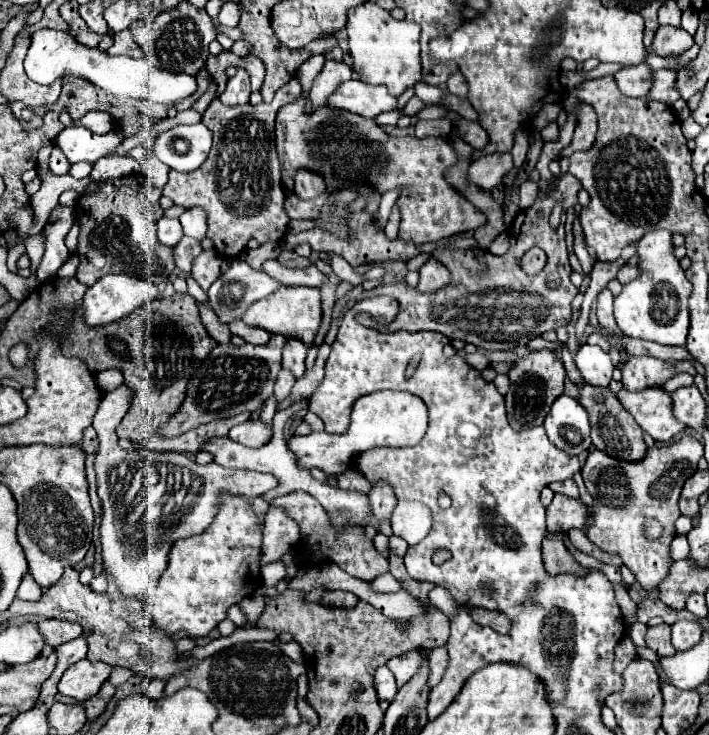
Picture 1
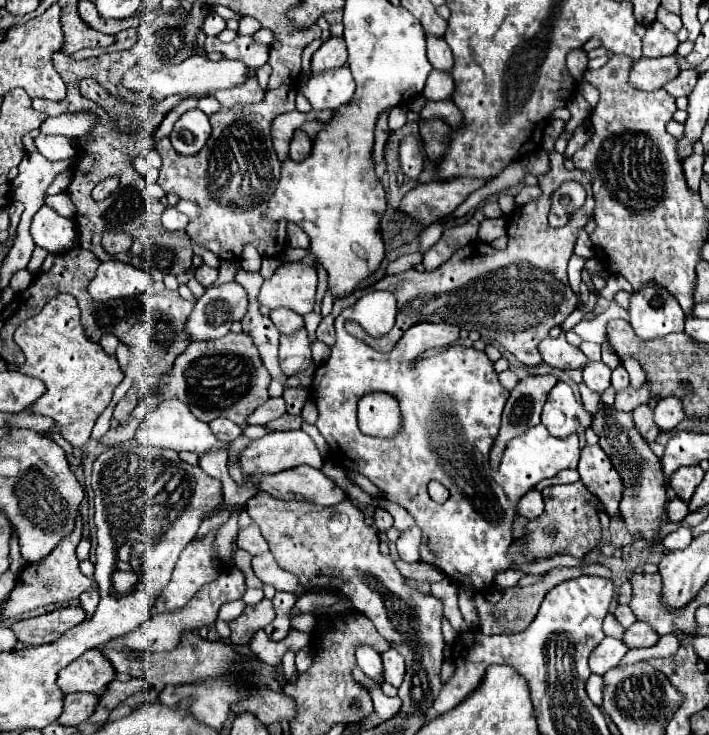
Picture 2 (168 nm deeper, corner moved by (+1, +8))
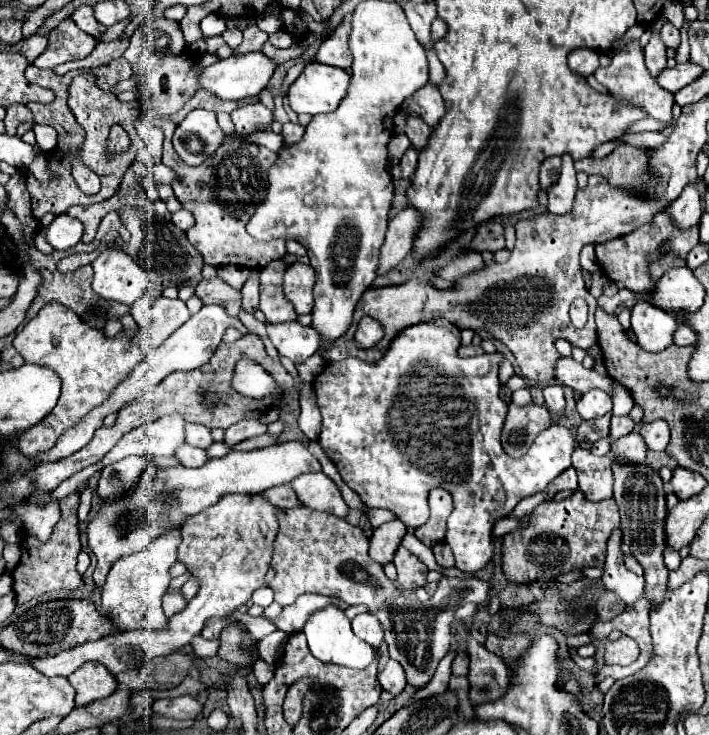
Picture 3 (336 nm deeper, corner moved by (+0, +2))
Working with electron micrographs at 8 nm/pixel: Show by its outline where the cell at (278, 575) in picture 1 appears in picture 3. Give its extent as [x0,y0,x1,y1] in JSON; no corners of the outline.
[270,508,490,688]

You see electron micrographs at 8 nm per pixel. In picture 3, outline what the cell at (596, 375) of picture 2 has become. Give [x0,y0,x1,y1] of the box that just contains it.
[578,388,612,418]

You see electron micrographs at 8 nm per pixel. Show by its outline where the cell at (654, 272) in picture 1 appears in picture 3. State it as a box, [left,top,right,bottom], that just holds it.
[632,302,678,352]

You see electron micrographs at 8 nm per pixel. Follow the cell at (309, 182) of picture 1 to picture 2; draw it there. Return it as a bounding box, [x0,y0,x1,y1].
[289,128,311,160]

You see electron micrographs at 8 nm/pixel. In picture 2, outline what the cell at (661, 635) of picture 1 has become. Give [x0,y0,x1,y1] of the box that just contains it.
[623,622,659,648]

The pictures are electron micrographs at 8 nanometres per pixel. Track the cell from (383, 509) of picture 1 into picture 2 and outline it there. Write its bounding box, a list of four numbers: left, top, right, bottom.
[373,508,393,534]

